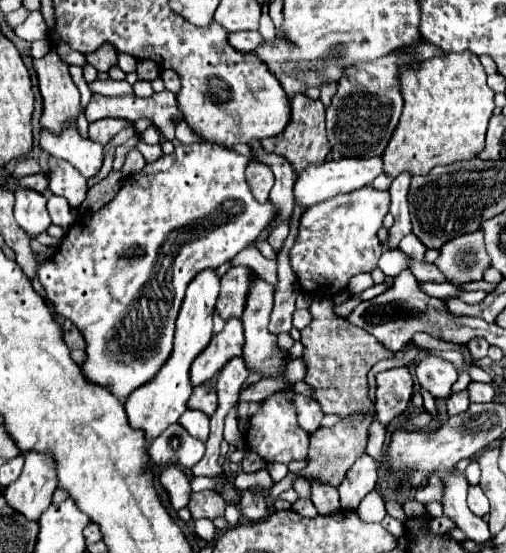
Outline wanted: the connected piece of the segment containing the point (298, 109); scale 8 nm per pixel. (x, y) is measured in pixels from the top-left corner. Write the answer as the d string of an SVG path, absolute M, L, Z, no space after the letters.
M294 94L290 96L288 102L290 102L290 122L278 136L260 140L260 144L264 152L284 156L292 164L294 172L302 172L302 168L308 168L310 164L322 164L326 160L326 154L330 152L324 124L324 106L320 100L312 100L304 94Z

